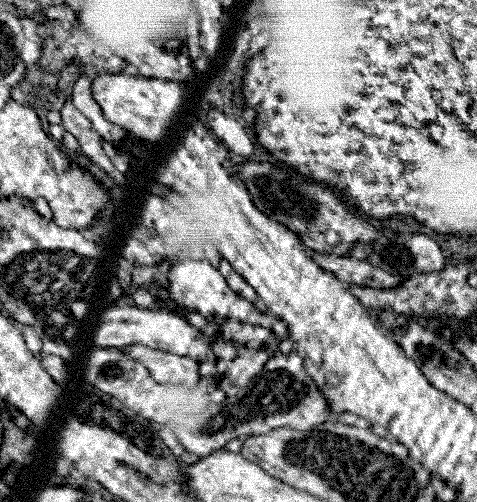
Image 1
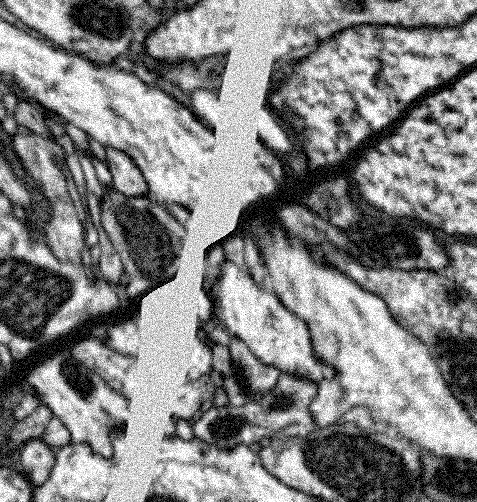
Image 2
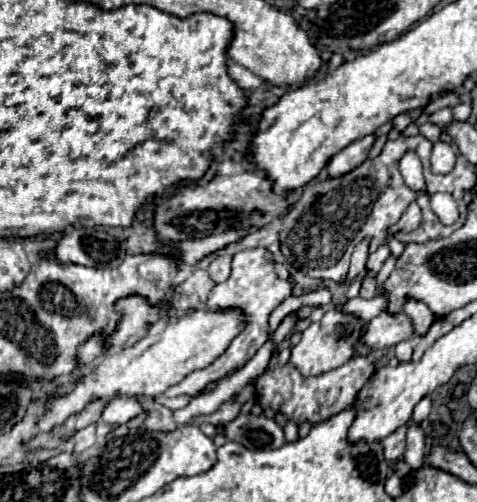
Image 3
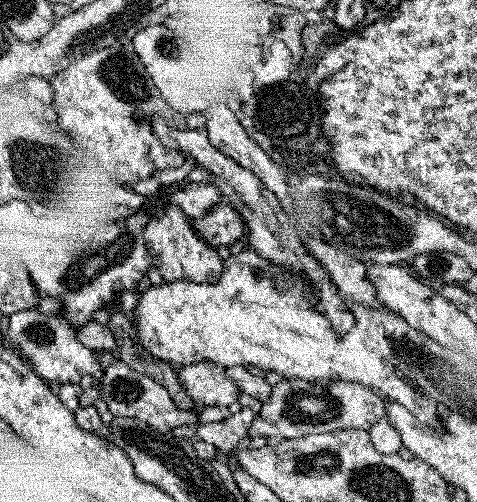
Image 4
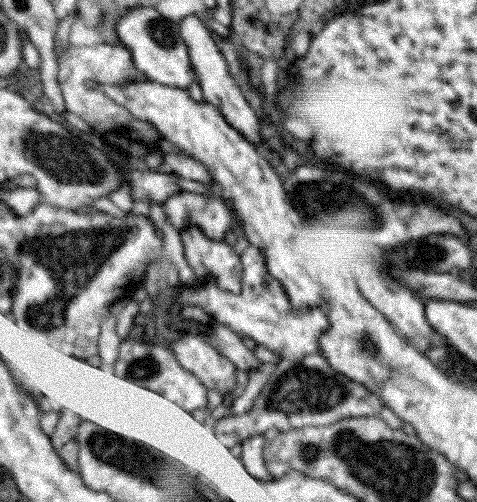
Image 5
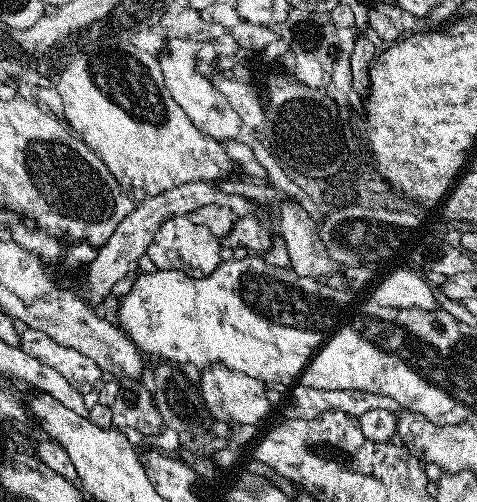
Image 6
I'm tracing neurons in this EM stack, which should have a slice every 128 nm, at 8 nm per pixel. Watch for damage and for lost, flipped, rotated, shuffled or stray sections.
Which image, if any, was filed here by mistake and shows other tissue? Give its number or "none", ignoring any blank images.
none

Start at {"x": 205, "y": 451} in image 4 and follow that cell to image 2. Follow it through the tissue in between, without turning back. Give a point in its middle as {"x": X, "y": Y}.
{"x": 285, "y": 411}

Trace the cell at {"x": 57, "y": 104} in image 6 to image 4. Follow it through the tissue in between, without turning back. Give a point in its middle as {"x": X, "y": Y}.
{"x": 36, "y": 87}

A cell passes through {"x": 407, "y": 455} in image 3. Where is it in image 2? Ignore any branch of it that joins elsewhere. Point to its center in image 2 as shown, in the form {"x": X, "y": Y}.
{"x": 29, "y": 404}

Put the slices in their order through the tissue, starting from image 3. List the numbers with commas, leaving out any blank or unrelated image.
3, 2, 1, 5, 4, 6

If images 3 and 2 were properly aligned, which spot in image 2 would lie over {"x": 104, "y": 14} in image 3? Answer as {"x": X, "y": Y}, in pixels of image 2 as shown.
{"x": 421, "y": 33}

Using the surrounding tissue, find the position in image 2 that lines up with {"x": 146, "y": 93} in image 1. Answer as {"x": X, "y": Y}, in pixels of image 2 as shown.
{"x": 95, "y": 85}

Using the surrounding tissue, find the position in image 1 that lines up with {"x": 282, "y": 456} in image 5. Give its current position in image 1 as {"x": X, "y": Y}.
{"x": 260, "y": 458}

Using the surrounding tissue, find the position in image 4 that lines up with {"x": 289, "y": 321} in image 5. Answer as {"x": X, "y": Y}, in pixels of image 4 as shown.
{"x": 281, "y": 333}

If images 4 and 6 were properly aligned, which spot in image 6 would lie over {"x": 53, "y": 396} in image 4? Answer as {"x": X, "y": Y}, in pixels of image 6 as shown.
{"x": 68, "y": 403}

